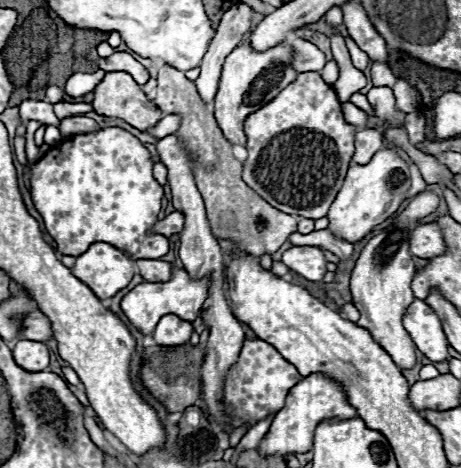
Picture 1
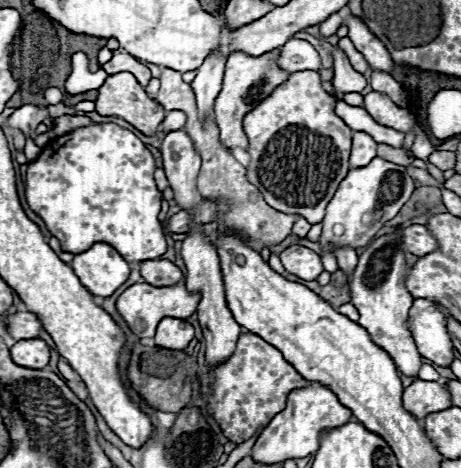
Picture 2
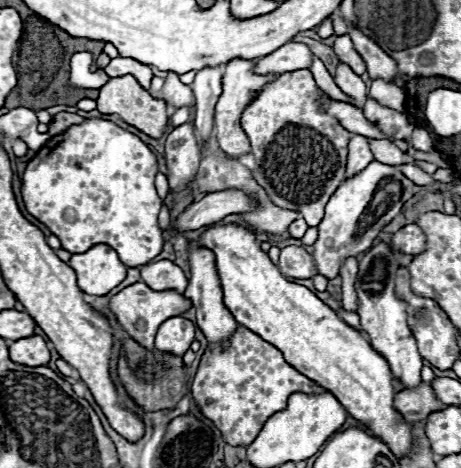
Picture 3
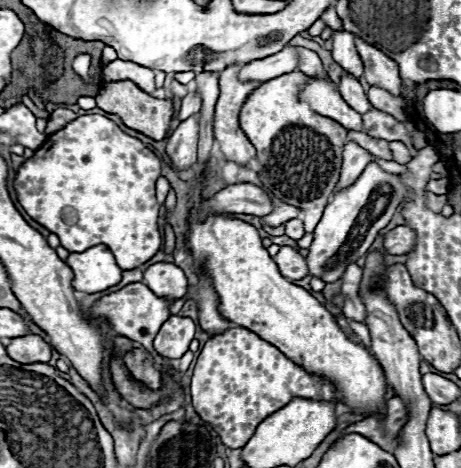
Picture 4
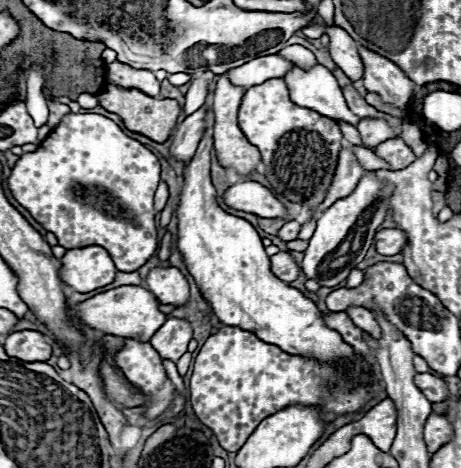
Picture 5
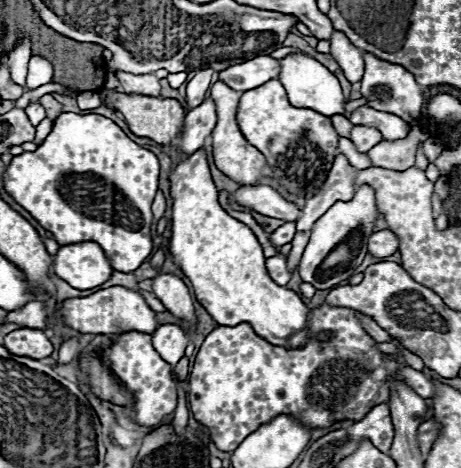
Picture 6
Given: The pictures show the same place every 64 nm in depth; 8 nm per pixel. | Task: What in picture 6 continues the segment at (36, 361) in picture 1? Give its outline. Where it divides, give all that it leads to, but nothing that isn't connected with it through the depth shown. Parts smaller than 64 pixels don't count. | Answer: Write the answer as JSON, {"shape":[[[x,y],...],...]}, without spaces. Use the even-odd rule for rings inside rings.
{"shape":[[[20,328],[20,330],[10,332],[4,338],[4,346],[10,354],[28,356],[32,360],[48,358],[54,350],[46,334],[42,330],[32,330],[32,328]]]}

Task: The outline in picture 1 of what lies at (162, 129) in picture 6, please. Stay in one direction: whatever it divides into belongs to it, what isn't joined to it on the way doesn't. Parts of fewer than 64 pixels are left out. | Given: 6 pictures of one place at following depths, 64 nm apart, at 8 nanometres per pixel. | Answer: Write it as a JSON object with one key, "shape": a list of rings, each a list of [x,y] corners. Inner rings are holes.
{"shape":[[[106,72],[94,88],[94,112],[120,118],[138,130],[152,128],[162,116],[128,72]]]}

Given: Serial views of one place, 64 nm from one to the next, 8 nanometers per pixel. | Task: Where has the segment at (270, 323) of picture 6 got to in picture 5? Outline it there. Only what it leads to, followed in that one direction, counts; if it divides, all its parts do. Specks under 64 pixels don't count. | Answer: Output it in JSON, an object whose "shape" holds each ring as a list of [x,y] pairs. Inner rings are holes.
{"shape":[[[208,128],[184,172],[178,206],[178,250],[212,312],[222,324],[248,328],[260,340],[292,356],[308,356],[320,360],[320,364],[354,364],[358,360],[356,350],[344,344],[334,328],[324,324],[324,312],[304,292],[274,276],[270,256],[256,228],[242,218],[226,214],[216,204],[216,190],[210,182],[210,150],[212,130]]]}

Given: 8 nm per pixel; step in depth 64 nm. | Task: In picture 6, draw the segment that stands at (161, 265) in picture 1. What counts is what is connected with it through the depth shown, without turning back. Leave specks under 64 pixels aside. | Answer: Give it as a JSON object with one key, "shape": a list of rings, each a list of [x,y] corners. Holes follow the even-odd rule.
{"shape":[[[158,274],[152,278],[152,292],[168,308],[168,312],[186,322],[194,322],[190,290],[182,278],[178,278],[176,274]]]}

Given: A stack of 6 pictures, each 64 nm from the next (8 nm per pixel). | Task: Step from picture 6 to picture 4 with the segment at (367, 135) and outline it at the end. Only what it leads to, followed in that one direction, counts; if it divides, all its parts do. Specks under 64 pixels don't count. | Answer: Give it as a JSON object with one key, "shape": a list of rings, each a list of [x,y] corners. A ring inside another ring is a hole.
{"shape":[[[370,108],[366,114],[362,114],[364,120],[364,130],[368,136],[372,138],[382,138],[382,140],[400,140],[404,144],[410,144],[410,136],[408,136],[408,128],[406,122],[396,120],[394,116],[378,110],[378,108]]]}

